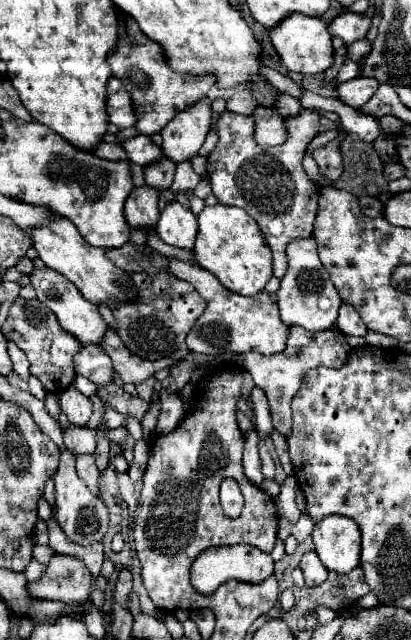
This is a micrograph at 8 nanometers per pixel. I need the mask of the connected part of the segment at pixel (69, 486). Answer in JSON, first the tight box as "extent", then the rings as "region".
{"extent":[54,450,108,546],"region":[[[62,450],[60,464],[54,474],[54,490],[56,490],[56,518],[68,540],[80,546],[92,546],[102,542],[108,530],[108,510],[104,502],[88,490],[88,486],[76,474],[76,456],[70,450]]]}

